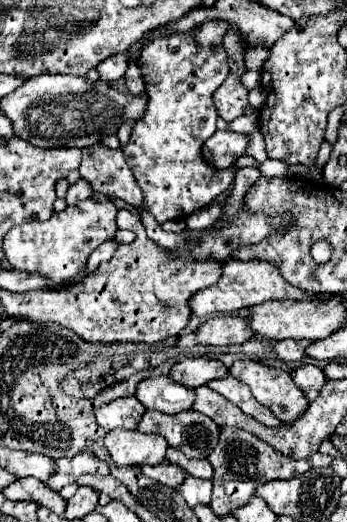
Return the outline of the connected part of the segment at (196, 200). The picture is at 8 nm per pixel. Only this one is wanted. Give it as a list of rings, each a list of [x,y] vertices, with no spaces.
[[[219,19],[205,21],[195,31],[175,33],[171,37],[155,39],[141,51],[139,69],[145,81],[145,93],[149,97],[149,103],[143,117],[135,121],[131,139],[121,151],[125,155],[129,169],[133,171],[137,185],[143,191],[143,209],[149,211],[159,225],[169,219],[185,219],[193,211],[209,205],[219,195],[223,195],[235,179],[237,169],[230,166],[217,171],[209,167],[201,157],[203,143],[211,137],[211,133],[217,131],[215,121],[219,115],[213,105],[213,93],[229,75],[229,59],[225,49],[221,47],[223,35],[227,33],[227,29],[229,25],[225,21],[219,21]]]

